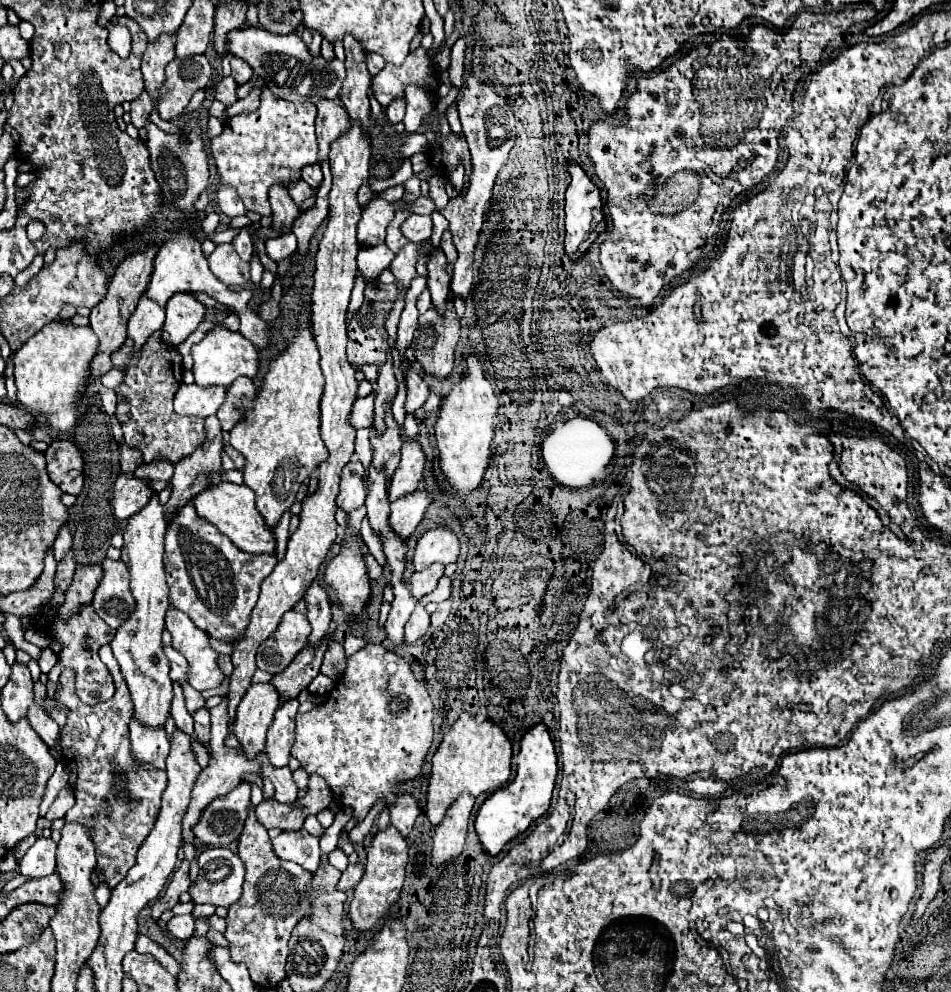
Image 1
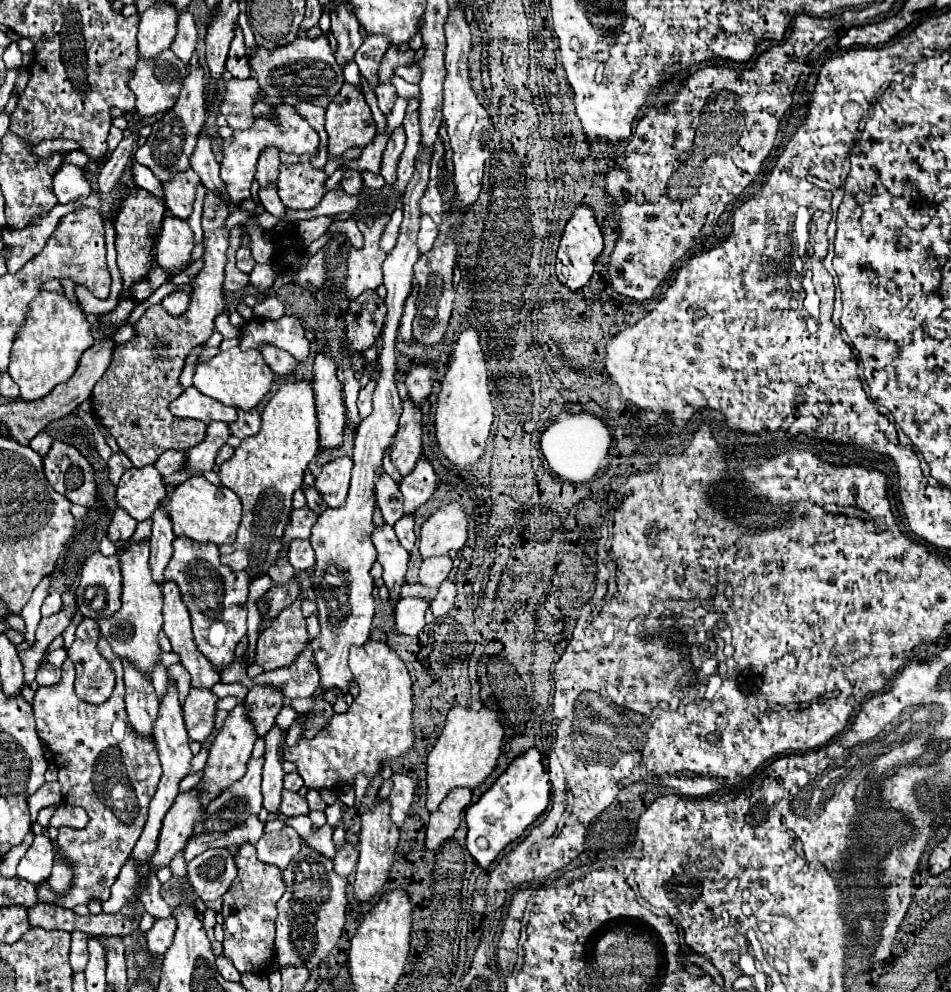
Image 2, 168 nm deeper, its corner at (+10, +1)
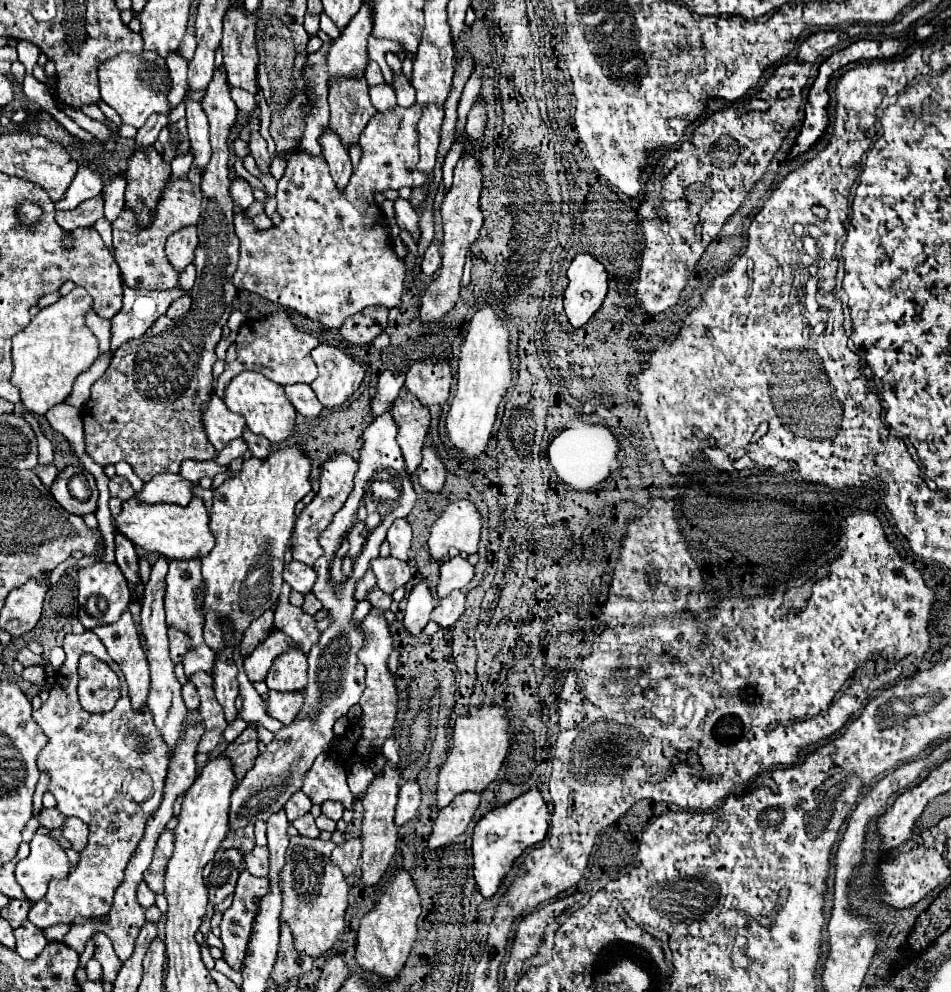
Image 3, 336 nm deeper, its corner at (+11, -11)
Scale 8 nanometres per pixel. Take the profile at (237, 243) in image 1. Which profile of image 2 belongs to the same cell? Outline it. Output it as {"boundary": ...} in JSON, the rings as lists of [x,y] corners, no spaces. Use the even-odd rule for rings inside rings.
{"boundary":[[[241,247],[241,249],[237,251],[237,267],[239,267],[239,271],[251,273],[251,271],[253,271],[253,265],[255,265],[255,259],[253,259],[249,247]]]}

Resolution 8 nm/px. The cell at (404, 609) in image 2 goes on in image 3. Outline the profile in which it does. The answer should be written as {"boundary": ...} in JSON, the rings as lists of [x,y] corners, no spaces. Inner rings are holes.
{"boundary":[[[420,581],[408,595],[406,611],[404,611],[404,627],[410,635],[420,635],[424,625],[430,621],[430,613],[434,609],[430,589],[426,581]]]}

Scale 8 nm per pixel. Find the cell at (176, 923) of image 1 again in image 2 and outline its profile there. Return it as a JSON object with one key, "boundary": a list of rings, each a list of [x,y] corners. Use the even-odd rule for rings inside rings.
{"boundary":[[[169,917],[169,919],[155,919],[153,927],[147,931],[147,951],[151,953],[153,959],[163,955],[173,943],[173,929],[177,929],[177,921]]]}

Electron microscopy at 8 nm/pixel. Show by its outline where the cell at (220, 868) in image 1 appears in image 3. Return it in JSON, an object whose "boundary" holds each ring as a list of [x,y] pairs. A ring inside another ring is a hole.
{"boundary":[[[238,849],[218,851],[212,861],[204,867],[204,883],[208,887],[208,901],[212,905],[222,903],[234,893],[236,879],[242,871],[242,853]]]}

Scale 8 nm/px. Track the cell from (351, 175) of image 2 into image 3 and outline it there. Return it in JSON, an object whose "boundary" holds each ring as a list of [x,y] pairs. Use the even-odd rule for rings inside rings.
{"boundary":[[[326,129],[324,135],[320,137],[320,145],[322,145],[322,151],[324,151],[324,159],[330,165],[332,179],[336,181],[338,189],[344,189],[350,181],[350,175],[352,175],[348,151],[342,147],[340,139],[330,129]]]}

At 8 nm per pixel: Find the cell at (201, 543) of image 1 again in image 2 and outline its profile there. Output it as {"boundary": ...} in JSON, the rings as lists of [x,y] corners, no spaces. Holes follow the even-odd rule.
{"boundary":[[[175,537],[173,557],[165,569],[165,579],[177,581],[181,597],[191,613],[193,635],[201,653],[213,663],[213,669],[221,673],[235,661],[235,647],[247,633],[247,573],[231,573],[217,557],[215,545],[197,545],[197,541],[185,541]],[[207,589],[207,591],[205,591]]]}

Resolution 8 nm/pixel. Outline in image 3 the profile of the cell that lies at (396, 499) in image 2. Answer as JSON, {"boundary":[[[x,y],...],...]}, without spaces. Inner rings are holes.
{"boundary":[[[400,519],[396,523],[392,523],[392,527],[388,529],[388,543],[392,549],[392,557],[400,559],[400,561],[408,561],[410,559],[410,539],[412,539],[412,529],[410,523],[406,519]]]}

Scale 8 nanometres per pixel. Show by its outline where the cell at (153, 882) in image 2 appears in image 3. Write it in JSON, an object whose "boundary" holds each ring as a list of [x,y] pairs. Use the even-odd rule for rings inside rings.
{"boundary":[[[144,883],[138,885],[138,891],[136,891],[136,897],[138,897],[138,903],[144,907],[144,909],[150,909],[156,901],[156,893],[152,893]]]}

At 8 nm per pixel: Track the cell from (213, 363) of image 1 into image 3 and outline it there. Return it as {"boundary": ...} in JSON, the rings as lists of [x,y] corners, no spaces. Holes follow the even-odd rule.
{"boundary":[[[242,371],[238,373],[224,389],[224,403],[232,413],[238,413],[246,419],[246,425],[250,431],[256,435],[264,435],[272,443],[278,443],[286,439],[294,431],[294,419],[296,419],[296,409],[292,403],[286,399],[284,389],[276,385],[274,381],[266,379],[262,373],[256,371]]]}

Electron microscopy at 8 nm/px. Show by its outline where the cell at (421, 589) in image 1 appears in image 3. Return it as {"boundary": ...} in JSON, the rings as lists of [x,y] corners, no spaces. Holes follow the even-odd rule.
{"boundary":[[[452,557],[450,561],[444,561],[440,565],[440,579],[436,585],[436,597],[444,599],[448,597],[454,589],[462,589],[470,583],[474,575],[474,567],[462,559],[462,557]]]}

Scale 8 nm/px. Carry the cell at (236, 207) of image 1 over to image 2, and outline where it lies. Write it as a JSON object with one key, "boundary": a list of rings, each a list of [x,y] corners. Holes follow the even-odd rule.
{"boundary":[[[205,131],[199,133],[197,147],[191,157],[191,169],[201,177],[201,183],[207,189],[215,189],[225,195],[225,183],[219,177],[219,163],[215,161],[215,155],[211,151],[211,139]]]}

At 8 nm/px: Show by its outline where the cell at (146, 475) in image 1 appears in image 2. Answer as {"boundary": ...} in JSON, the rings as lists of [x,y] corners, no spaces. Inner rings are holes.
{"boundary":[[[165,451],[159,459],[157,459],[157,463],[155,463],[155,467],[157,467],[157,471],[161,473],[161,475],[171,475],[171,473],[175,473],[175,471],[179,471],[179,469],[185,469],[185,463],[187,463],[187,457],[185,457],[185,451]]]}

